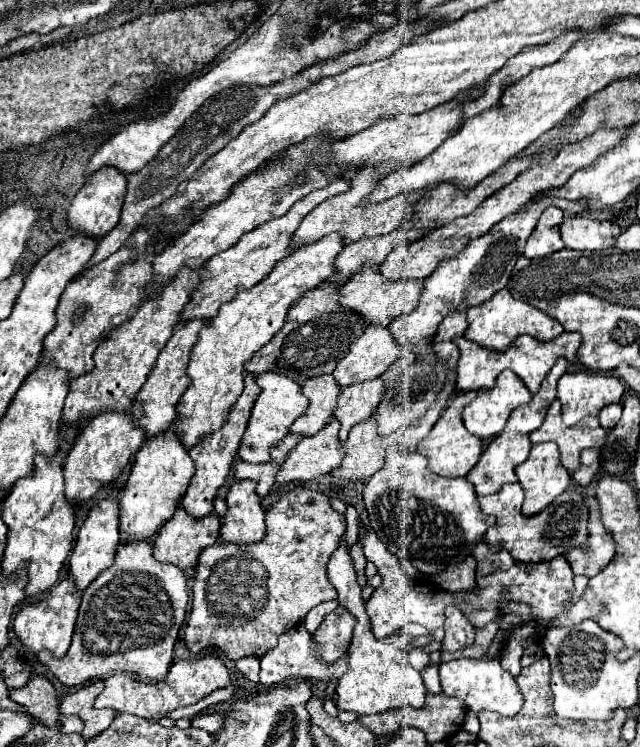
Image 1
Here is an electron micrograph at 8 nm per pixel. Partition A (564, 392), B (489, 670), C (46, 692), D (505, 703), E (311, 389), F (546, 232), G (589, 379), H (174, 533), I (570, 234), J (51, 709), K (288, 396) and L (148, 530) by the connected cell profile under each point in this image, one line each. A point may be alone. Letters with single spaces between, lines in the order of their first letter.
A G
B D
C J
E
F
H
I
K
L

